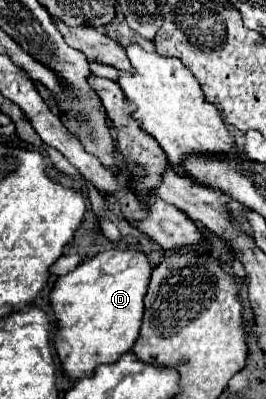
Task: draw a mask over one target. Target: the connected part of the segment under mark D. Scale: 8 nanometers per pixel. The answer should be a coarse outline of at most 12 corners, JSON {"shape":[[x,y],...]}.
{"shape":[[104,251],[54,283],[68,379],[140,333],[150,263]]}

